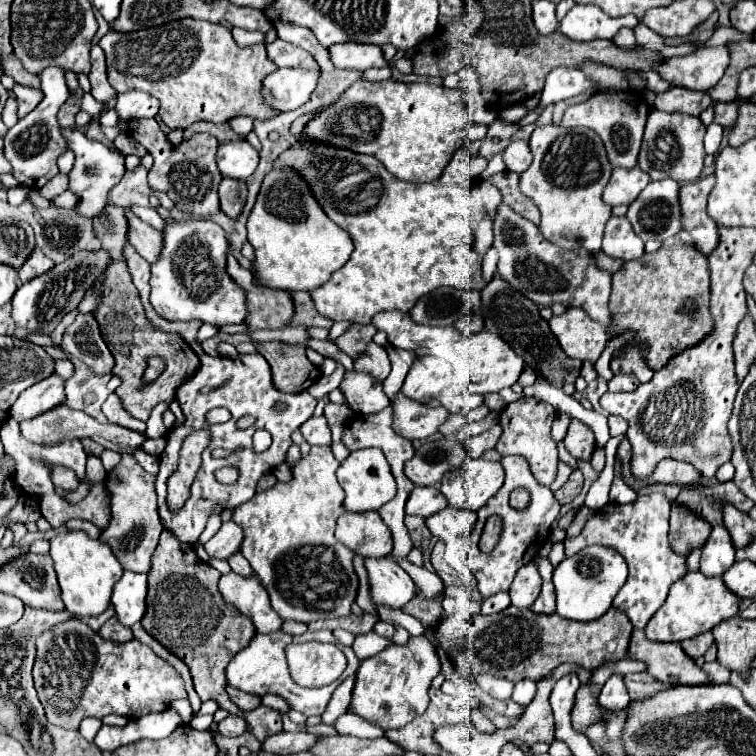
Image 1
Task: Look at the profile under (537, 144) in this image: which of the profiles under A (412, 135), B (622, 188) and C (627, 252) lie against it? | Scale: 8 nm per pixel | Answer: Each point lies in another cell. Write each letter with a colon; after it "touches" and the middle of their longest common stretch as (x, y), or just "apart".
A: apart
B: touches (604, 188)
C: touches (603, 232)

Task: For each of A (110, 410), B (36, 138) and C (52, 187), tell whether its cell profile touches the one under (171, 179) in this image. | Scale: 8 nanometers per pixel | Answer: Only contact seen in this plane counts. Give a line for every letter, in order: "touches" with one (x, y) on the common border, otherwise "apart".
A: apart
B: apart
C: apart

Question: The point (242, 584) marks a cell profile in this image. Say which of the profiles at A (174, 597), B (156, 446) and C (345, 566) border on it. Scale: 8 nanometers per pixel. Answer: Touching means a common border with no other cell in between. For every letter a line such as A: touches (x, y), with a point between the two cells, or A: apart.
A: touches (234, 606)
B: apart
C: touches (269, 597)

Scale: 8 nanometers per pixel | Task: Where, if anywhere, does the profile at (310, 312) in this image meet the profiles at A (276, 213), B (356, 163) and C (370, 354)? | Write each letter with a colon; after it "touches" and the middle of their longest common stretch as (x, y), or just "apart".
A: touches (302, 290)
B: touches (318, 310)
C: apart

